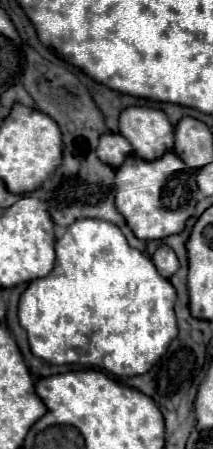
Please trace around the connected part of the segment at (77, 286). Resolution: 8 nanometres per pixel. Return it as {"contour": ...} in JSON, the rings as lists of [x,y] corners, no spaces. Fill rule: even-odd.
{"contour":[[[82,218],[70,224],[64,236],[56,242],[56,256],[58,266],[54,272],[32,280],[18,306],[20,324],[28,334],[32,354],[50,364],[82,364],[106,370],[120,378],[148,372],[178,334],[174,286],[158,274],[150,256],[132,248],[120,228],[106,220]]]}

